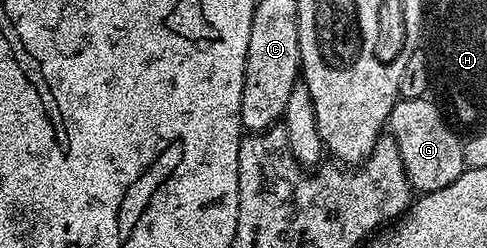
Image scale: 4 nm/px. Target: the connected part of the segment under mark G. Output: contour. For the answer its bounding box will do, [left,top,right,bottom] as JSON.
[386,97,466,192]

